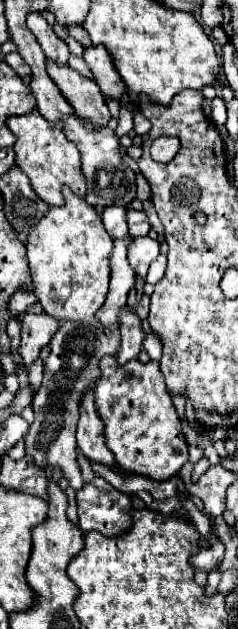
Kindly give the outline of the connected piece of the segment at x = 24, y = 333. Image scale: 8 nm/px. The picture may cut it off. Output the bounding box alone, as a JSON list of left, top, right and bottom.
[19,313,61,365]

